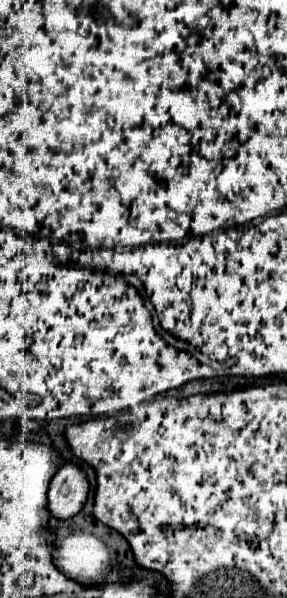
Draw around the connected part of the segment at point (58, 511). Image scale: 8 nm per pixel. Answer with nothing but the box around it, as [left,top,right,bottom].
[48,465,88,519]

